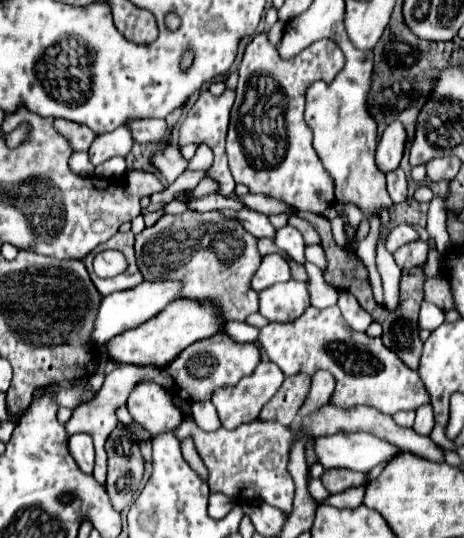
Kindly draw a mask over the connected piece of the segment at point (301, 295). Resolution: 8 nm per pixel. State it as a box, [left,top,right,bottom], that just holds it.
[259,282,311,322]

